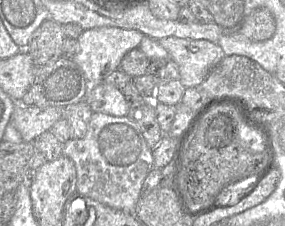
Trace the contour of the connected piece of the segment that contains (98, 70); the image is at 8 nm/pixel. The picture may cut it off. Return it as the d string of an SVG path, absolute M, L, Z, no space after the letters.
M99 27L84 30L78 37L78 53L72 60L82 70L86 80L91 85L102 82L113 71L119 69L123 57L132 49L139 48L144 37L138 30L118 27Z

